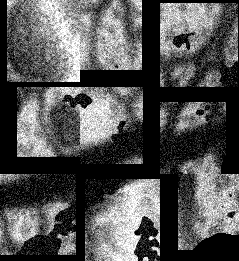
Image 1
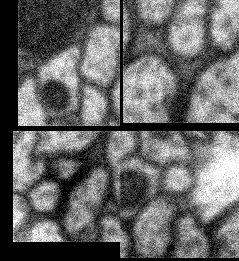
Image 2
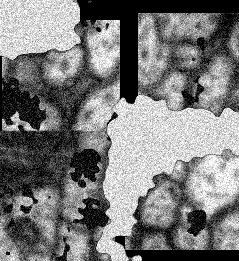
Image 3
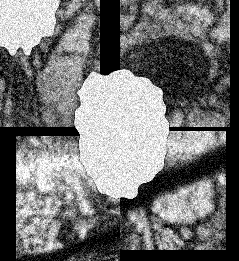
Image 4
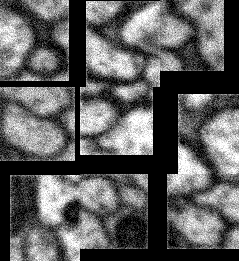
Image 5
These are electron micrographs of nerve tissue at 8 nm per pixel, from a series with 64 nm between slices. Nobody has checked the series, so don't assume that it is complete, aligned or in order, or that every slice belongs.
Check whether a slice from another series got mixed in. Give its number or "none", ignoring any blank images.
4

